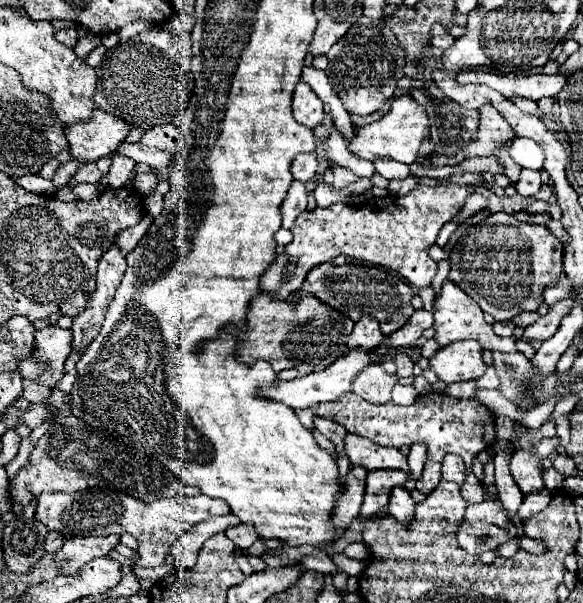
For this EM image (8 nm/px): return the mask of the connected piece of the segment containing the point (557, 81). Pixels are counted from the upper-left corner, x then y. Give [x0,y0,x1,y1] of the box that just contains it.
[455,70,567,100]

